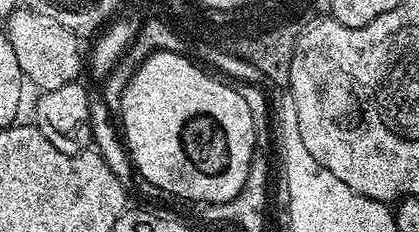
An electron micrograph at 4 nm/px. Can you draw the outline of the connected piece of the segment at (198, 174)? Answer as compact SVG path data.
M157 51L132 73L120 100L124 111L122 139L135 171L146 183L184 200L197 200L200 206L230 202L242 190L254 159L256 120L247 98L238 89L215 80L187 58L179 52Z

